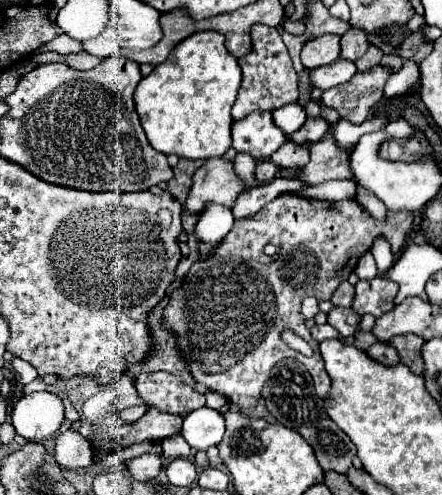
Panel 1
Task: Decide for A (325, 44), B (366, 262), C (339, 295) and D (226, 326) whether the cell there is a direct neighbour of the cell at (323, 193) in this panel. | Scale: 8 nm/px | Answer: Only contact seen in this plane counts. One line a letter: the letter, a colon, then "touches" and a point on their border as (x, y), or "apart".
A: apart
B: apart
C: apart
D: touches (320, 199)

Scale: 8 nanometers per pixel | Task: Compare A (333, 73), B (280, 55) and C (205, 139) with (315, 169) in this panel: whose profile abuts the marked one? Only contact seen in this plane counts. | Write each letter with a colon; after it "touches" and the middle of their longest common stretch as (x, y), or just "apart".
A: apart
B: apart
C: apart

